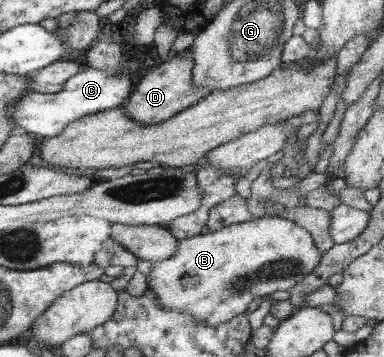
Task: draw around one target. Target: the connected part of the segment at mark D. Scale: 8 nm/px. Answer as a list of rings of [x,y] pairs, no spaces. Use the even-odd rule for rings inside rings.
[[[187,50],[174,57],[170,56],[167,62],[161,63],[144,75],[137,83],[134,93],[130,94],[129,100],[122,106],[133,121],[150,125],[151,123],[161,123],[161,121],[176,116],[177,113],[197,104],[209,93],[207,87],[193,85],[193,58]]]

